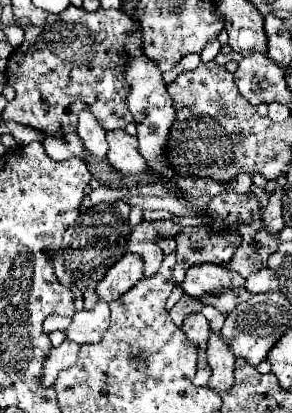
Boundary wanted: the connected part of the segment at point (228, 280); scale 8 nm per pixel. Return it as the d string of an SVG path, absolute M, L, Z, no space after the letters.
M202 263L186 269L186 277L180 287L186 295L200 297L202 293L214 293L220 287L244 287L244 277L228 267Z

